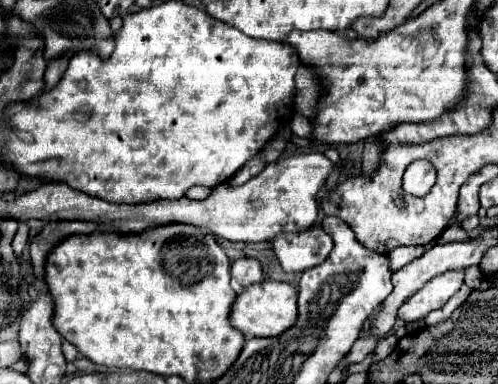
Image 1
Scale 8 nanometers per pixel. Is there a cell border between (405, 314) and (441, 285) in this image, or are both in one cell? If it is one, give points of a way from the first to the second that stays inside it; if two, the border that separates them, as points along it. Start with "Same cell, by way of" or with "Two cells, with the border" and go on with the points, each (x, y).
Same cell, by way of (420, 306)

